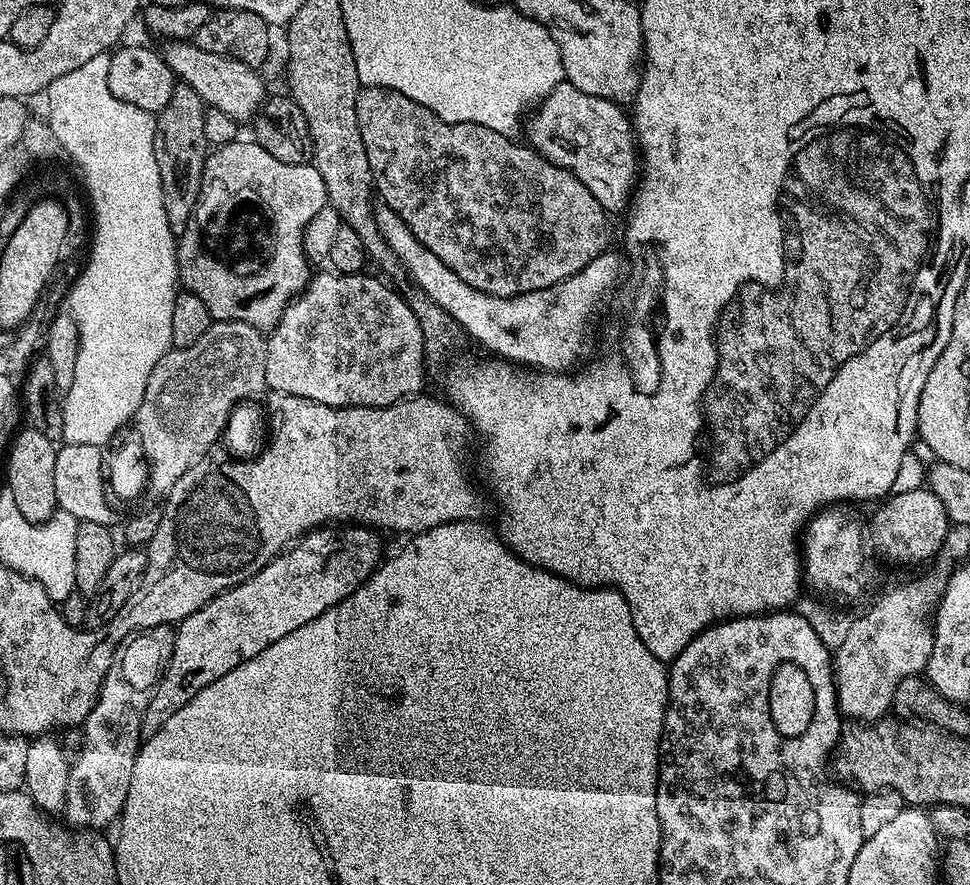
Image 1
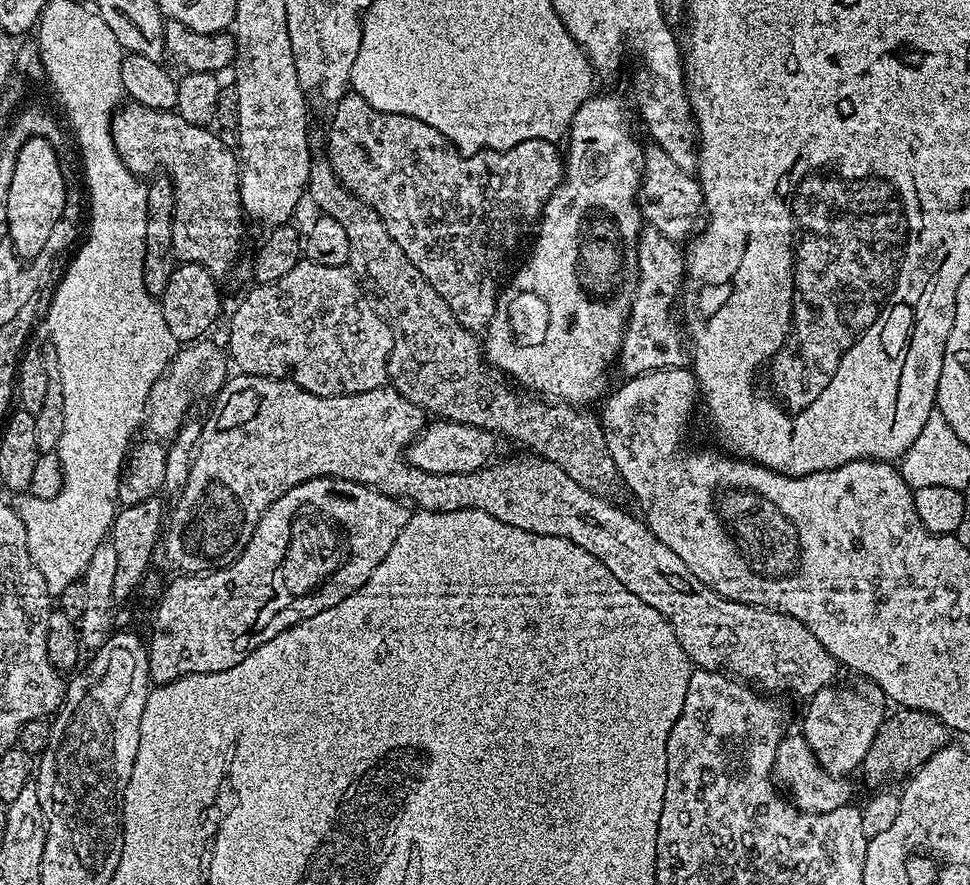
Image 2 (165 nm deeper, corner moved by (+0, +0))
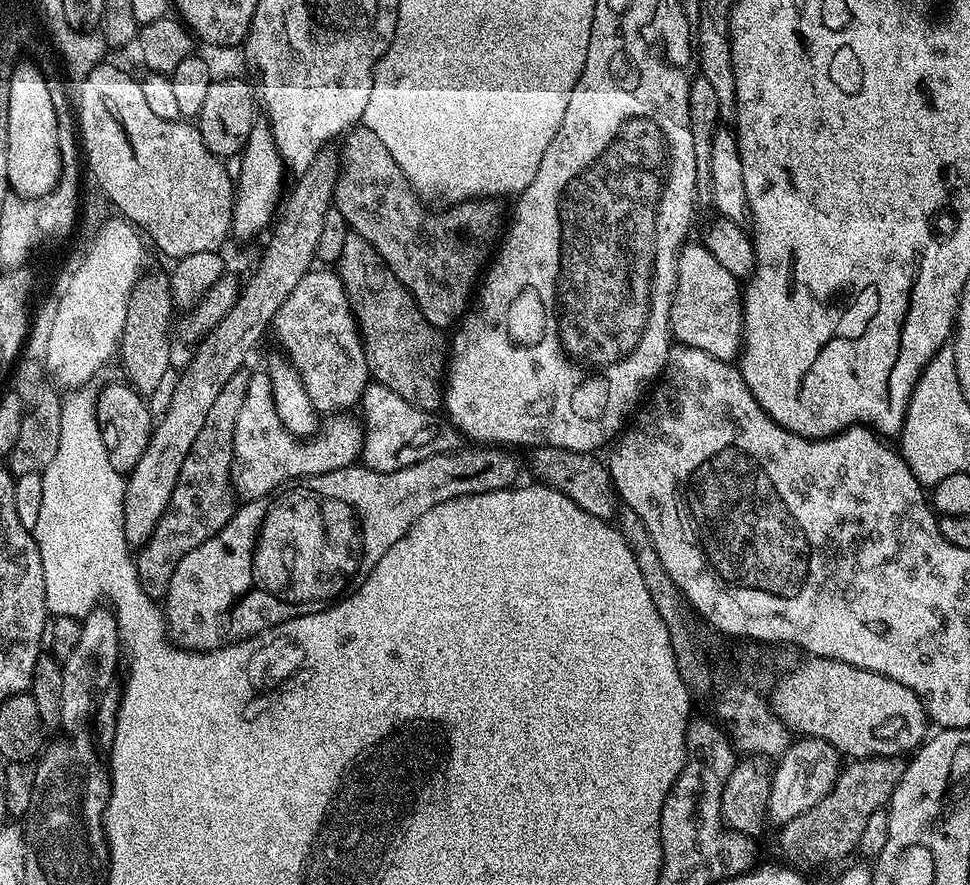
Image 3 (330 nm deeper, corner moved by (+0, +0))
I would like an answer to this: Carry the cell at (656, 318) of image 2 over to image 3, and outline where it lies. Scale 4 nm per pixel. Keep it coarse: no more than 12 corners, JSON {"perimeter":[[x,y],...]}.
{"perimeter":[[702,242],[676,259],[676,344],[735,361],[738,278]]}

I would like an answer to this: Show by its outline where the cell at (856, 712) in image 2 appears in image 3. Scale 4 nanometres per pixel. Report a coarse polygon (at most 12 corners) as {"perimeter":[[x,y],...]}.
{"perimeter":[[789,743],[770,776],[766,820],[782,826],[835,786],[841,753]]}

